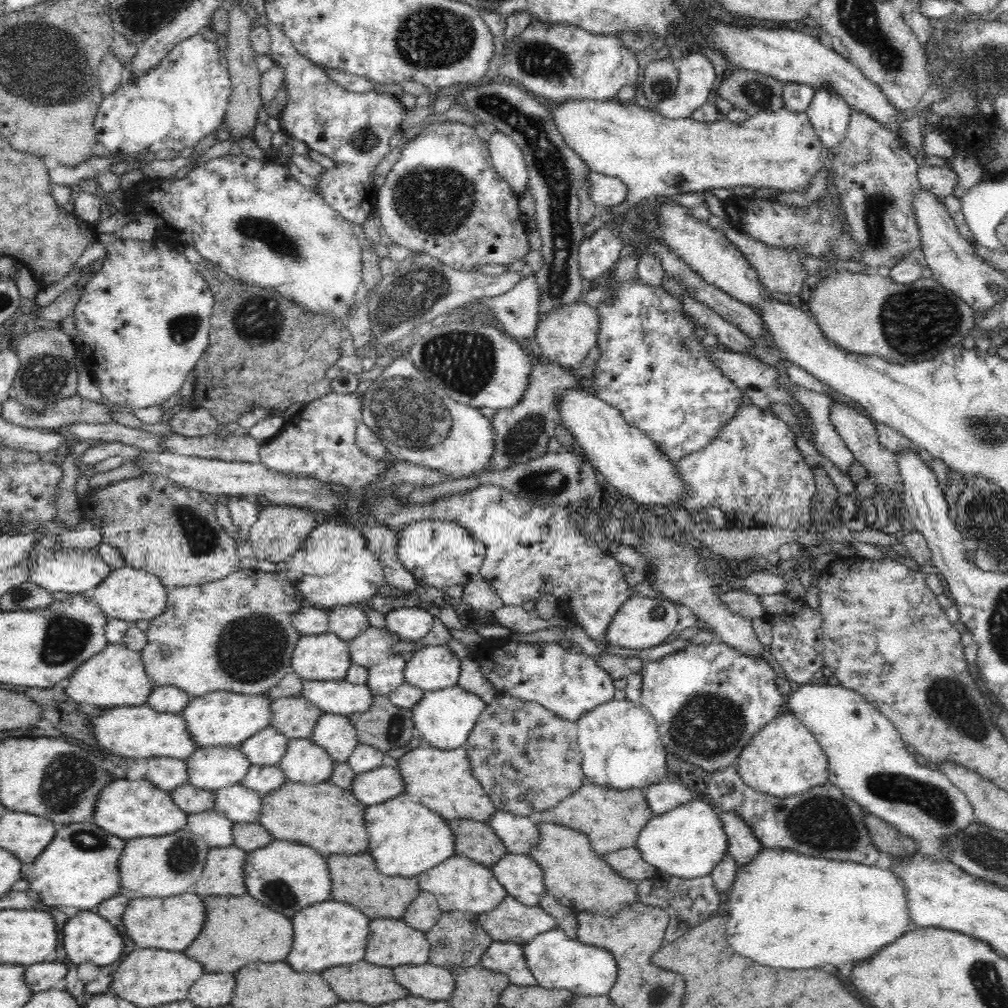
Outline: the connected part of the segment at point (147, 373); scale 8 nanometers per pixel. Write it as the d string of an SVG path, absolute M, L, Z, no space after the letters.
M100 233L98 239L107 240L107 259L99 264L98 273L85 286L73 316L82 342L79 348L83 364L98 381L105 402L133 409L162 405L180 391L186 376L208 346L214 302L212 293L198 274L197 265L184 258L185 254L170 250L166 244L164 258L161 258L155 239L122 241L108 233Z

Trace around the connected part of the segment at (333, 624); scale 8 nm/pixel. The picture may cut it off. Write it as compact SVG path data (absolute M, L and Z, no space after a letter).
M360 605L335 607L328 612L329 630L350 641L369 627L371 614Z

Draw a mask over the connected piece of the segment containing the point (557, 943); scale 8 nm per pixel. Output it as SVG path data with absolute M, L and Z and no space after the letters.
M561 929L540 934L523 946L528 967L538 985L548 990L570 990L577 997L606 997L612 992L618 974L618 962L608 950L570 939Z

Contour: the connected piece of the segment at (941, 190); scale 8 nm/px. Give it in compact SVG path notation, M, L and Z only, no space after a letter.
M921 162L917 171L921 186L940 197L955 195L959 175L947 166L931 166Z

